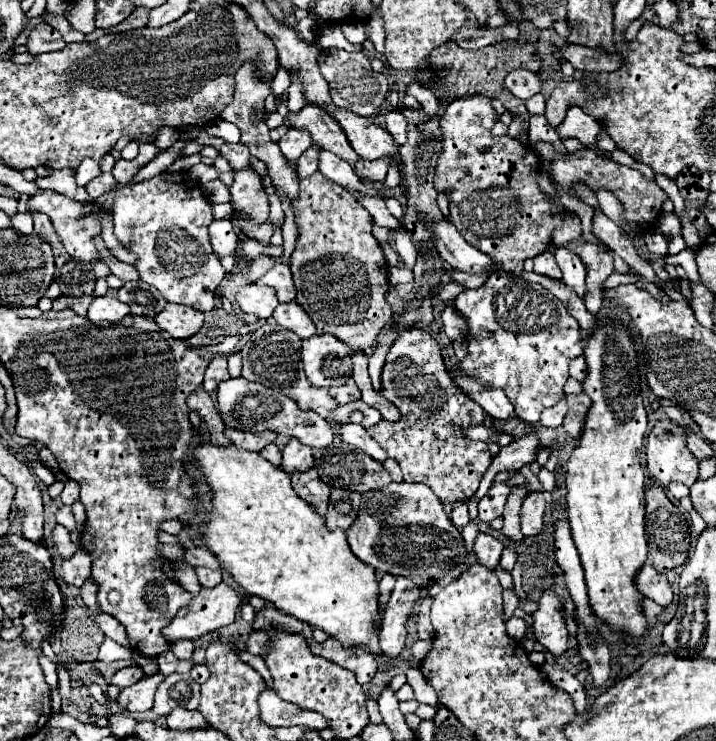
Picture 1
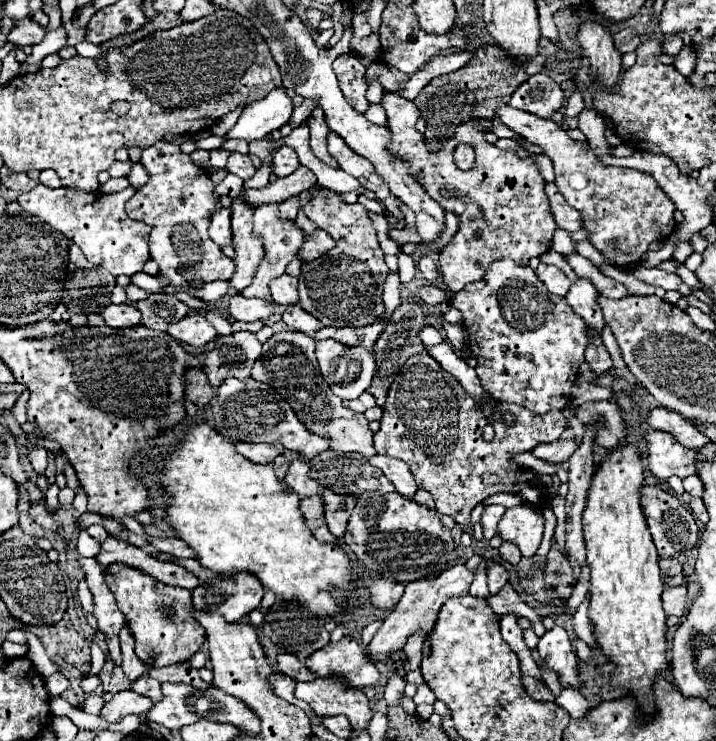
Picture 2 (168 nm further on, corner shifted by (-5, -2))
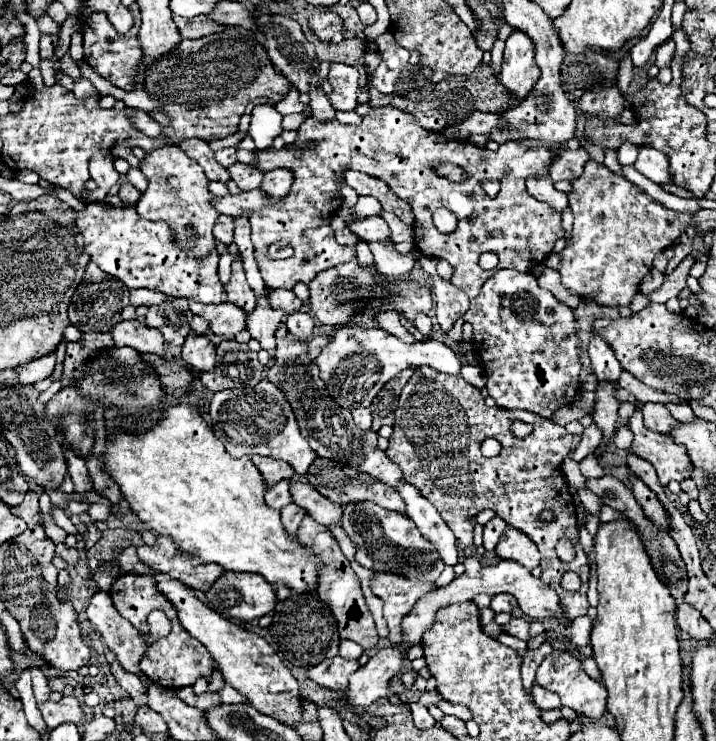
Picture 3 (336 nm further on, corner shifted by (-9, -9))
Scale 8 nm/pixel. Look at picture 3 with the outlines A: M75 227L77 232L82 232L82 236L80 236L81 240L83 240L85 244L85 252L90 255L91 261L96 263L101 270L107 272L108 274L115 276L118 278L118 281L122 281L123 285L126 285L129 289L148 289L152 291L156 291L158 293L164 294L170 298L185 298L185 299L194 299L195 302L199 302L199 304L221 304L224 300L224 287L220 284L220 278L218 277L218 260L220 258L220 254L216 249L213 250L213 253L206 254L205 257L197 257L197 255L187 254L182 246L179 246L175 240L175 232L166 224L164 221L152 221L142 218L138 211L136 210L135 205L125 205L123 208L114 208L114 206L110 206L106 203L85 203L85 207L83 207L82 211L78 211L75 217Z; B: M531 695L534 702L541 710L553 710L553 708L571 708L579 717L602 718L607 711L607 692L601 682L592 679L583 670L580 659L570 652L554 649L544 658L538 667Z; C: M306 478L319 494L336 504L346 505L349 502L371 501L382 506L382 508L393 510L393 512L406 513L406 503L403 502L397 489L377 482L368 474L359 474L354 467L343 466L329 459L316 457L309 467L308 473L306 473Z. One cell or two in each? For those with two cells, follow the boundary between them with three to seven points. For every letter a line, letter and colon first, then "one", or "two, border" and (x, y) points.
A: one
B: two, border (534, 683), (541, 685), (549, 691), (553, 691), (562, 705)
C: one

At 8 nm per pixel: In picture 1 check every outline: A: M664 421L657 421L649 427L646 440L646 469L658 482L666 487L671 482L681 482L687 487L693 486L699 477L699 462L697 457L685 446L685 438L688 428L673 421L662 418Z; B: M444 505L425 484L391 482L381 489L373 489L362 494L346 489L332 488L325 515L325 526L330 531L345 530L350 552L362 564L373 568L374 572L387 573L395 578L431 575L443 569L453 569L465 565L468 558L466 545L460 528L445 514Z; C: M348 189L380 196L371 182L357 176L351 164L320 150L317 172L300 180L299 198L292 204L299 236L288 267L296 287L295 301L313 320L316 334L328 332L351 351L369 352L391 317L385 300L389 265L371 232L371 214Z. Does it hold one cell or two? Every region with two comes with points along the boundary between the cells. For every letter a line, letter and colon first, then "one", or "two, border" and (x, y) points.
A: one
B: two, border (361, 494), (357, 514), (345, 530)
C: two, border (317, 170), (332, 180), (347, 189)

